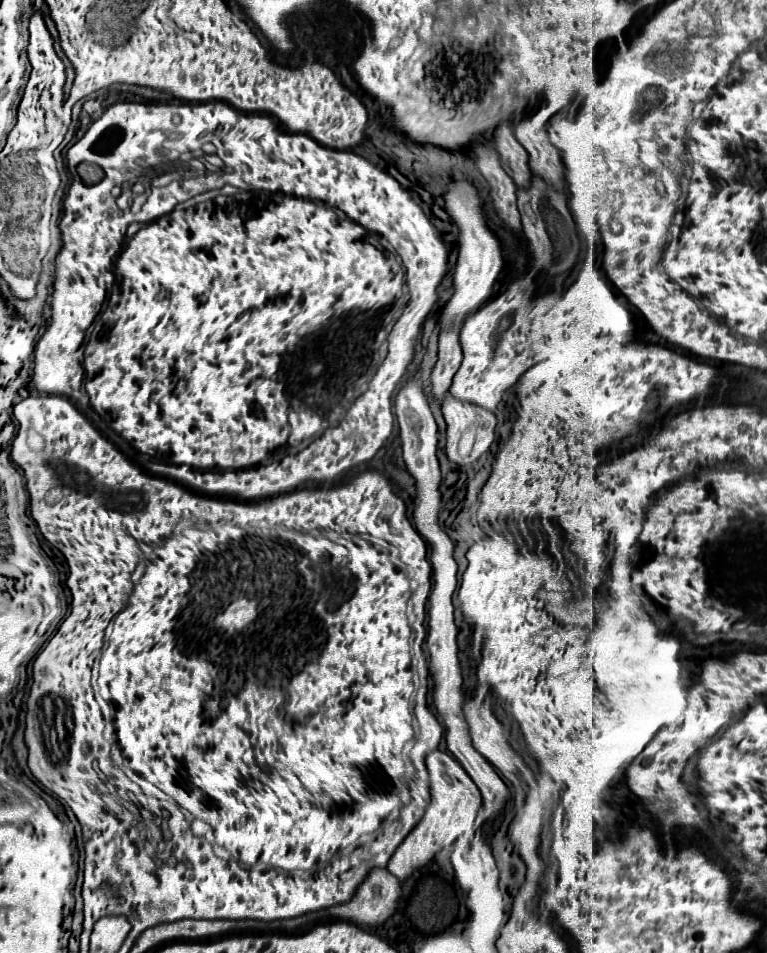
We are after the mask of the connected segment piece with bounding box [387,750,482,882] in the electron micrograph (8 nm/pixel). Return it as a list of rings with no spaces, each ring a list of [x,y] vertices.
[[[433,750],[425,758],[425,764],[431,776],[431,802],[427,806],[423,822],[419,822],[415,830],[401,842],[401,846],[391,856],[389,866],[387,866],[387,870],[395,874],[401,882],[411,878],[417,870],[427,866],[431,860],[432,862],[444,862],[444,866],[445,861],[451,861],[455,840],[457,838],[458,840],[472,840],[475,832],[475,818],[482,806],[482,796],[475,782],[467,776],[463,766],[451,754]]]

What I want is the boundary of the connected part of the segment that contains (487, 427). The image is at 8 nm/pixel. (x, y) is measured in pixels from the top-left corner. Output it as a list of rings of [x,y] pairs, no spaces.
[[[449,390],[443,394],[441,412],[447,422],[447,448],[445,448],[445,452],[451,462],[471,464],[483,452],[489,450],[489,446],[495,440],[495,424],[497,424],[497,418],[493,412],[487,412],[487,408],[479,408],[477,404],[463,404],[461,400],[455,400]]]

